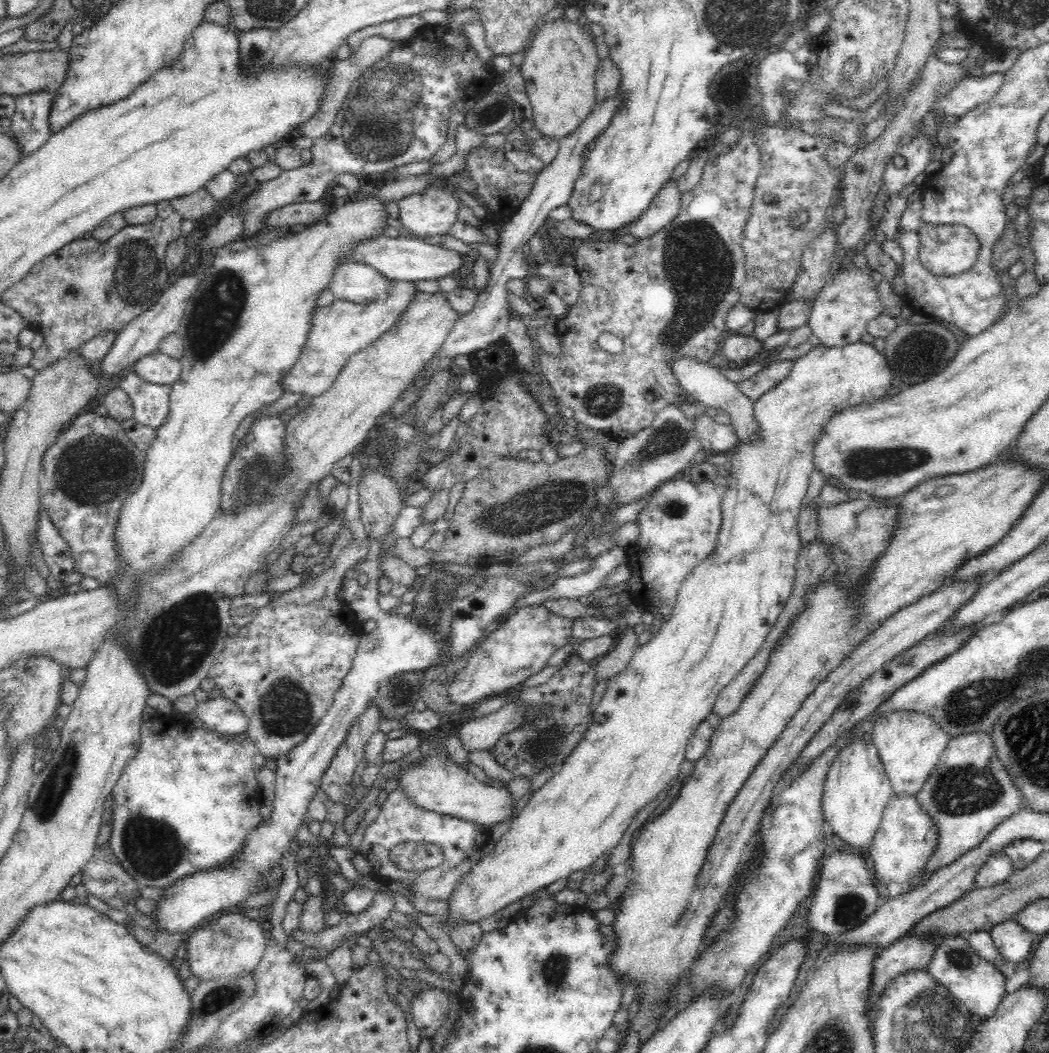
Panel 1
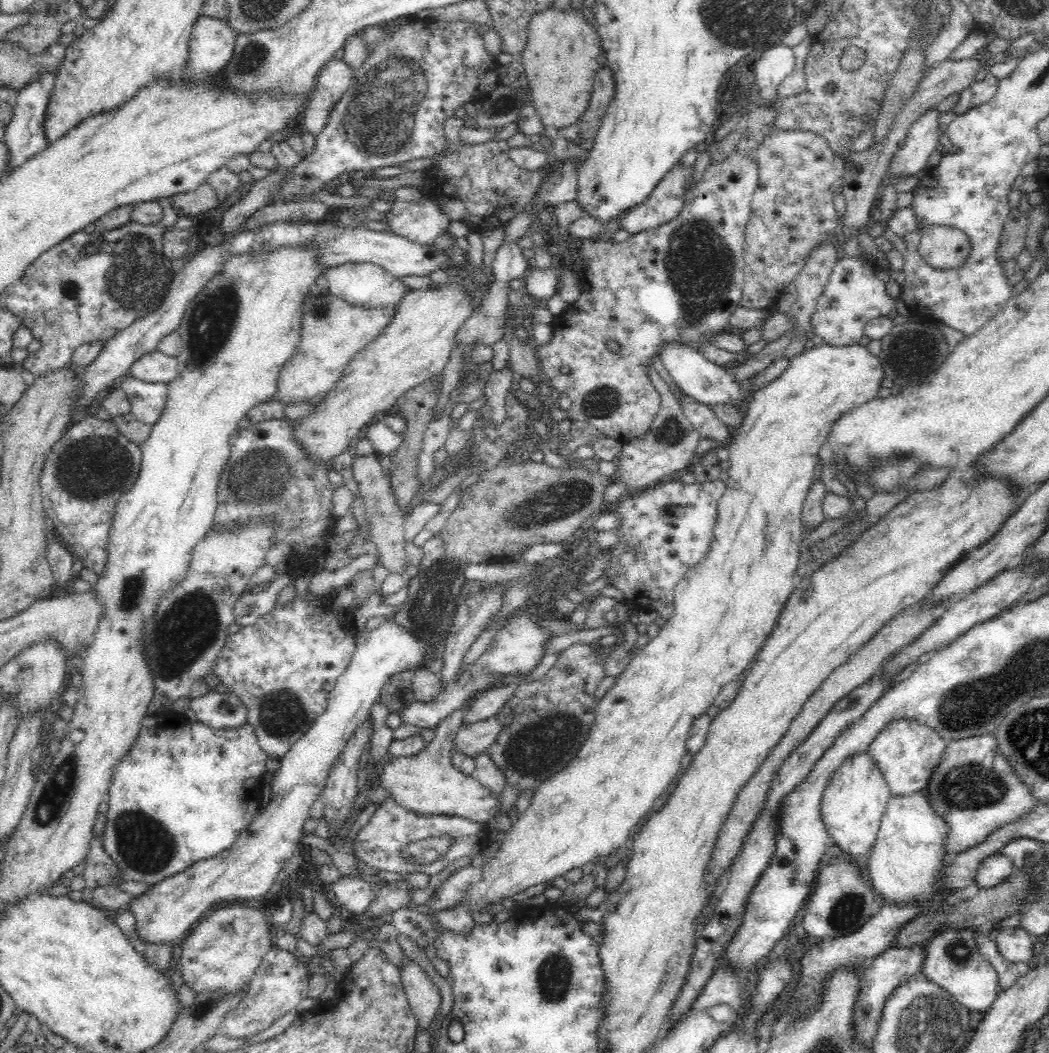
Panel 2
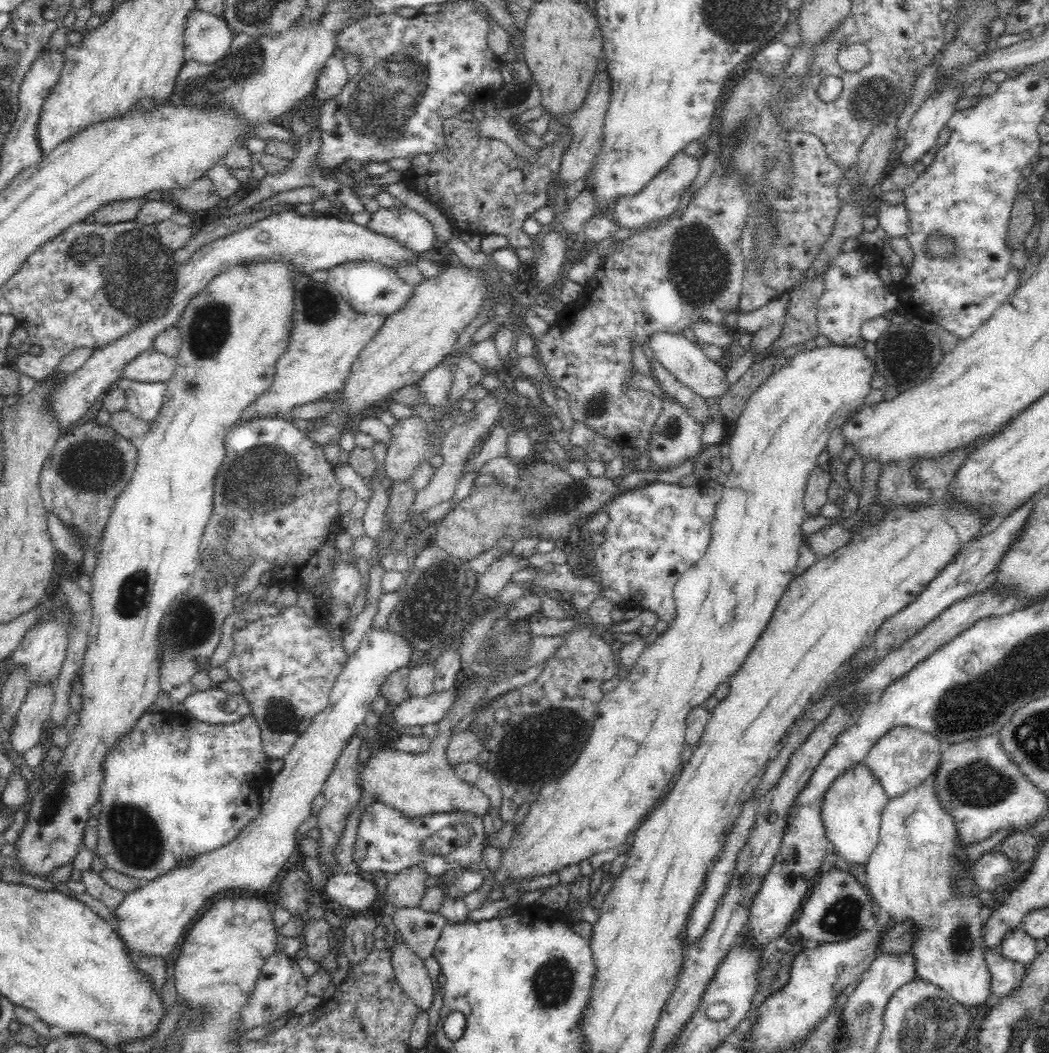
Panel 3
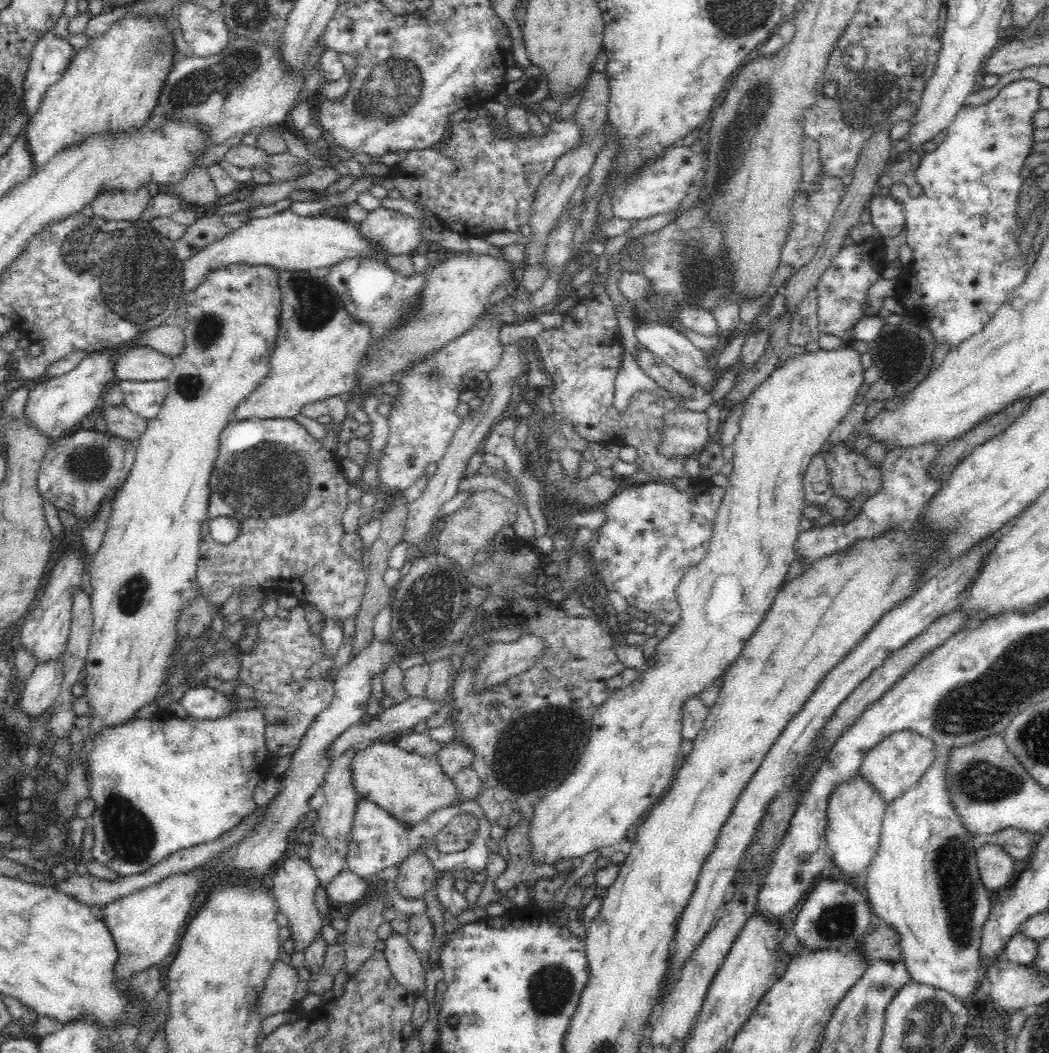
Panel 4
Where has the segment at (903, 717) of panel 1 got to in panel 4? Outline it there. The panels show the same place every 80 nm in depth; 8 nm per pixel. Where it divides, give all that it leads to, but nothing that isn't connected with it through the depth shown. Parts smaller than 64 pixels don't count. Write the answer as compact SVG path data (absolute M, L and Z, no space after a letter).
M910 730L892 733L866 753L859 774L882 795L886 804L892 803L920 780L920 776L926 772L926 768L936 756L935 747L932 739L924 738Z

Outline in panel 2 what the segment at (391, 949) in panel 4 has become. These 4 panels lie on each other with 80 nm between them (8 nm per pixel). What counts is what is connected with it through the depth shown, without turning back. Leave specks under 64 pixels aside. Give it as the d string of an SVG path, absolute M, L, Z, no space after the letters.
M406 955L398 966L398 971L412 1013L418 1019L419 1028L428 1029L434 1015L439 1012L441 1001L438 987L432 983L422 966Z

